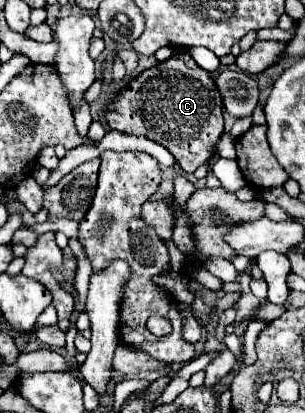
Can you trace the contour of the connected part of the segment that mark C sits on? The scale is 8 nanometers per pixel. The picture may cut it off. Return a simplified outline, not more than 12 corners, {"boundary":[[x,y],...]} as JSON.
{"boundary":[[185,50],[143,70],[103,114],[185,172],[223,134],[223,100]]}

